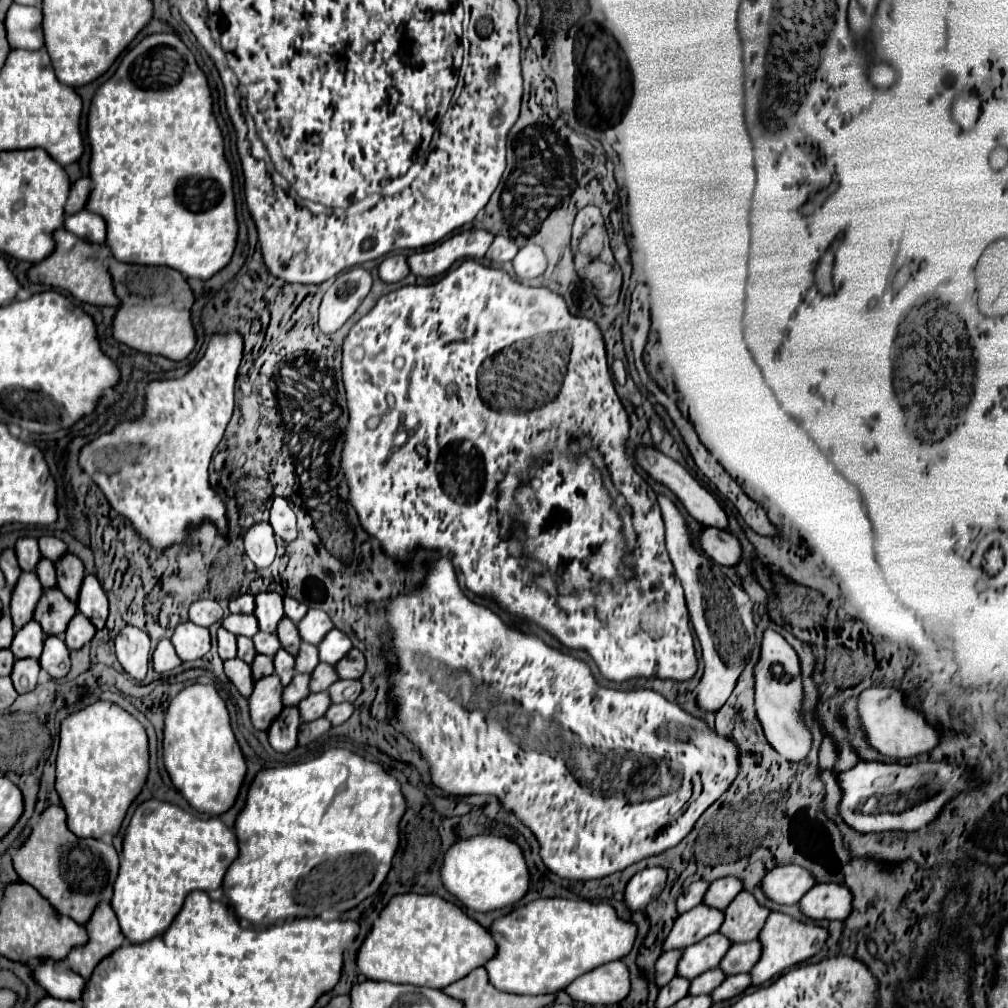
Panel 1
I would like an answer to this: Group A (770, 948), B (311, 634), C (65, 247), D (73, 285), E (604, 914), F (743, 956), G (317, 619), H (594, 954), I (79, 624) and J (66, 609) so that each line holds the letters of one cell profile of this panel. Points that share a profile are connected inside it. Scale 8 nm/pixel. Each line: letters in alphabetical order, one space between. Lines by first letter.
A
B G
C D
E H
F
I
J

